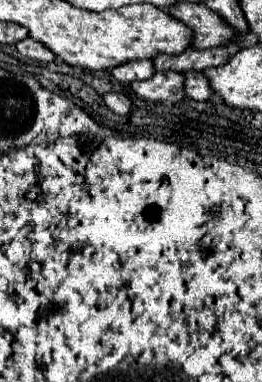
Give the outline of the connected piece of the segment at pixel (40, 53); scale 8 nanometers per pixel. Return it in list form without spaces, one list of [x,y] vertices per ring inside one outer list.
[[[24,38],[16,44],[18,52],[30,60],[38,60],[38,62],[52,62],[56,56],[42,44],[42,42],[36,42],[34,38]]]

